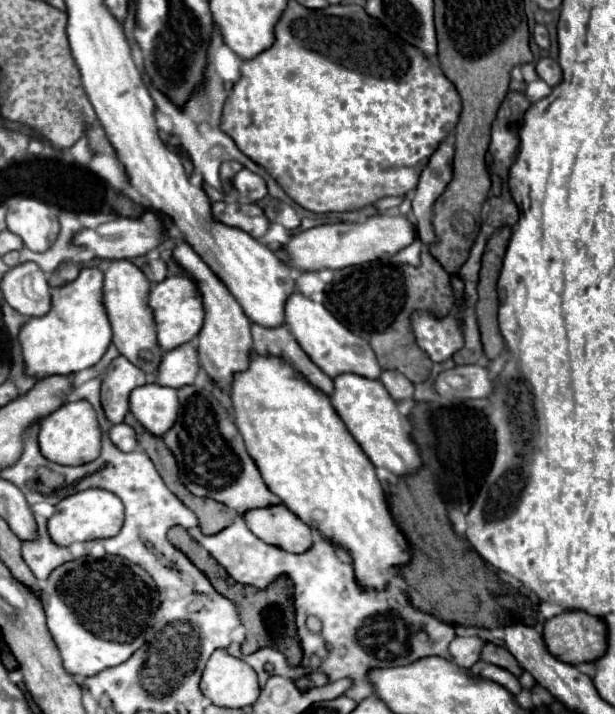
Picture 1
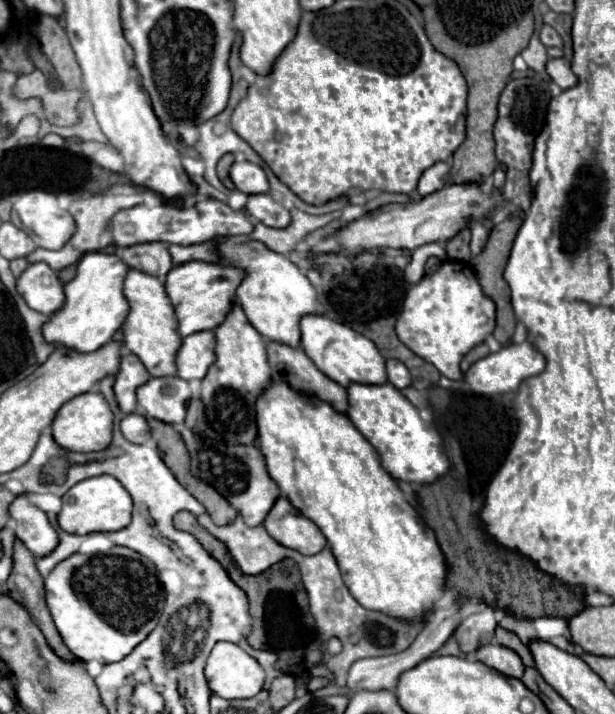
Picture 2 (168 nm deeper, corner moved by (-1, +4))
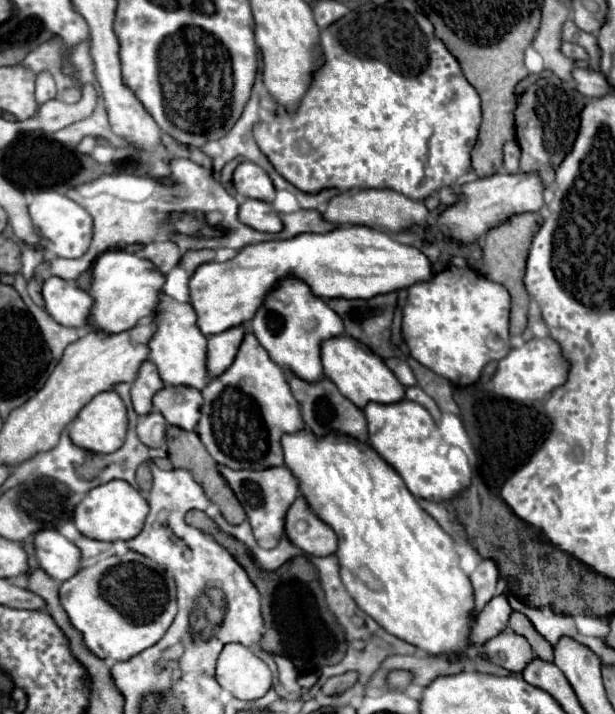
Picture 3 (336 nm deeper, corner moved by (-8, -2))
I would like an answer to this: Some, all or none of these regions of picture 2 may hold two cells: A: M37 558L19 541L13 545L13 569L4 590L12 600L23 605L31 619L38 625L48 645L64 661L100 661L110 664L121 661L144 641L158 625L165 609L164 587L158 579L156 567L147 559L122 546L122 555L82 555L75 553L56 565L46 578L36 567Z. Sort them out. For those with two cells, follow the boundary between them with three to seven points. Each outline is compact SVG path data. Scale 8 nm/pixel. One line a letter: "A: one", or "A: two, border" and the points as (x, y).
A: two, border (45, 578), (44, 600), (48, 611), (60, 638), (78, 659)

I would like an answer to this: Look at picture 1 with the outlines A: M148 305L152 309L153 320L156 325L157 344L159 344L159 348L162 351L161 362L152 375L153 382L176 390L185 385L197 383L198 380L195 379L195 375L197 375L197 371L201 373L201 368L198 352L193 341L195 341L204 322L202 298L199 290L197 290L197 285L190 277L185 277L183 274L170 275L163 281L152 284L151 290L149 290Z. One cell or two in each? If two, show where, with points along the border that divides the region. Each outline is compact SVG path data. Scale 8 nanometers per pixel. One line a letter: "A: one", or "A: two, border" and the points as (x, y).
A: two, border (192, 342), (183, 342), (162, 353)

